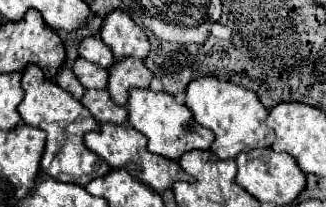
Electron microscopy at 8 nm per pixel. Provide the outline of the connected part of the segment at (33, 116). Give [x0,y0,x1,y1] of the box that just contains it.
[18,65,110,185]

